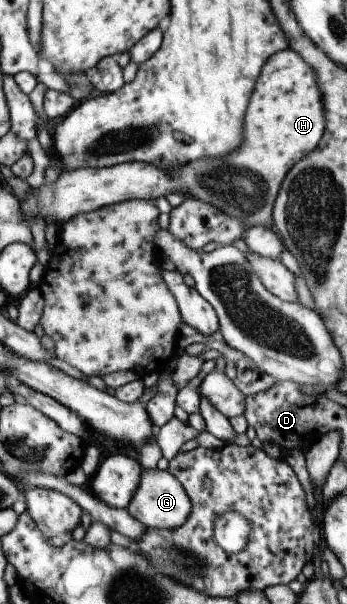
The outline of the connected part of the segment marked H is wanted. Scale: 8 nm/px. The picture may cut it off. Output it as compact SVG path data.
M286 49L266 61L262 76L258 80L258 88L254 90L254 100L250 102L246 112L246 136L242 146L237 151L218 157L204 157L197 161L183 164L177 169L172 169L168 174L166 169L147 162L129 162L114 165L113 167L90 167L76 169L75 171L63 170L54 184L43 184L35 191L31 188L31 195L23 201L19 199L21 211L25 219L32 220L40 214L43 221L62 226L66 221L82 213L89 213L111 204L124 203L132 199L158 199L164 198L168 193L177 193L192 196L202 202L218 207L222 212L244 222L246 228L263 226L267 229L274 228L273 210L277 196L280 194L286 175L290 170L308 156L325 135L327 122L325 117L325 104L317 73L305 61L305 58L294 49Z

